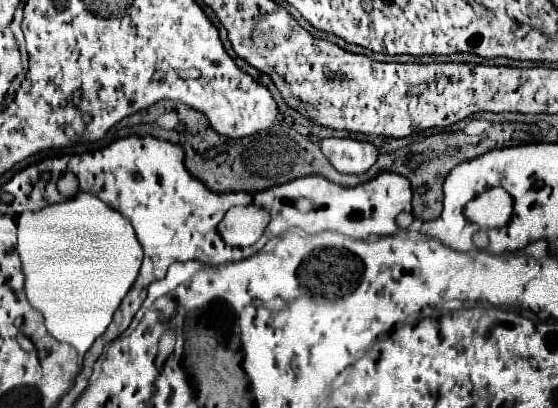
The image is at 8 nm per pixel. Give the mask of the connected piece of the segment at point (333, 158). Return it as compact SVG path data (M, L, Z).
M326 138L318 146L331 165L342 174L364 174L379 156L376 146L352 138Z

